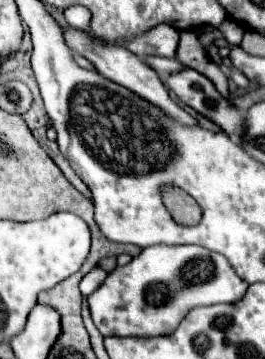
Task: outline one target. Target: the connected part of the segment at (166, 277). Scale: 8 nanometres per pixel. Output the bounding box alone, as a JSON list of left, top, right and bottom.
[88,244,248,338]

